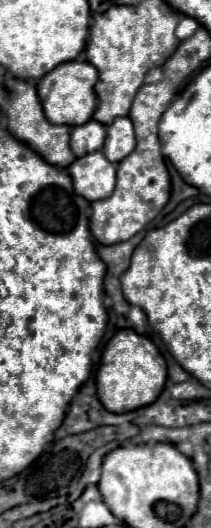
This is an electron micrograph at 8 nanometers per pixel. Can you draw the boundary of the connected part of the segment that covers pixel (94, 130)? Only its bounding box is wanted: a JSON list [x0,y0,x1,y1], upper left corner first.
[70,119,106,157]

